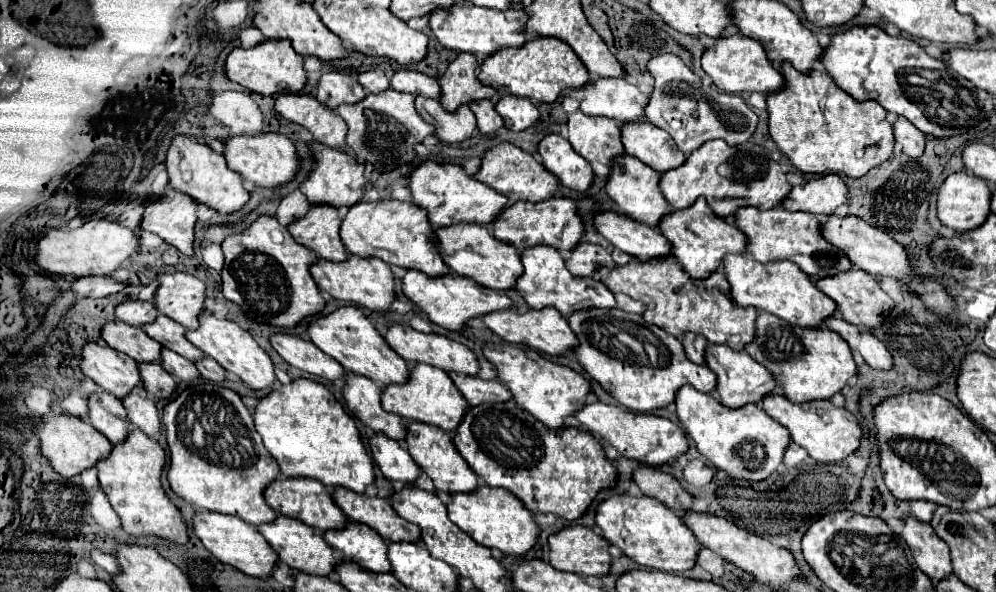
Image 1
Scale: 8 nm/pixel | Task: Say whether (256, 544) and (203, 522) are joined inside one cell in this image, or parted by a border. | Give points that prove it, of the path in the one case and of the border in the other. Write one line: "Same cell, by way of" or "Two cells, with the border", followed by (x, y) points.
Same cell, by way of (224, 543)

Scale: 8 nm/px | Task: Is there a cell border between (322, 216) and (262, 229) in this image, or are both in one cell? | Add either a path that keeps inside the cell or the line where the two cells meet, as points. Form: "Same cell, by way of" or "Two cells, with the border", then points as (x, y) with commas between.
Two cells, with the border (287, 229), (300, 245), (304, 245), (304, 247), (317, 253), (319, 258)

